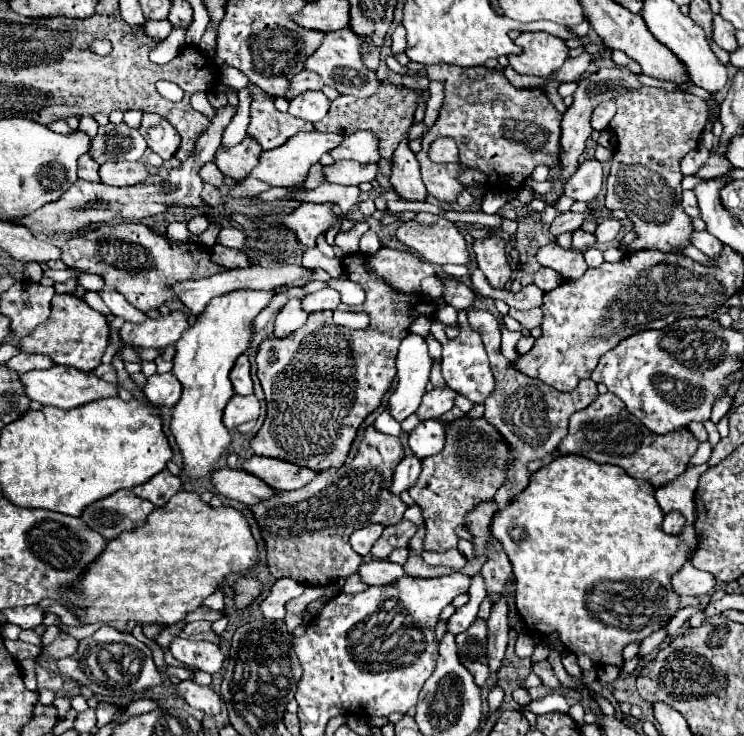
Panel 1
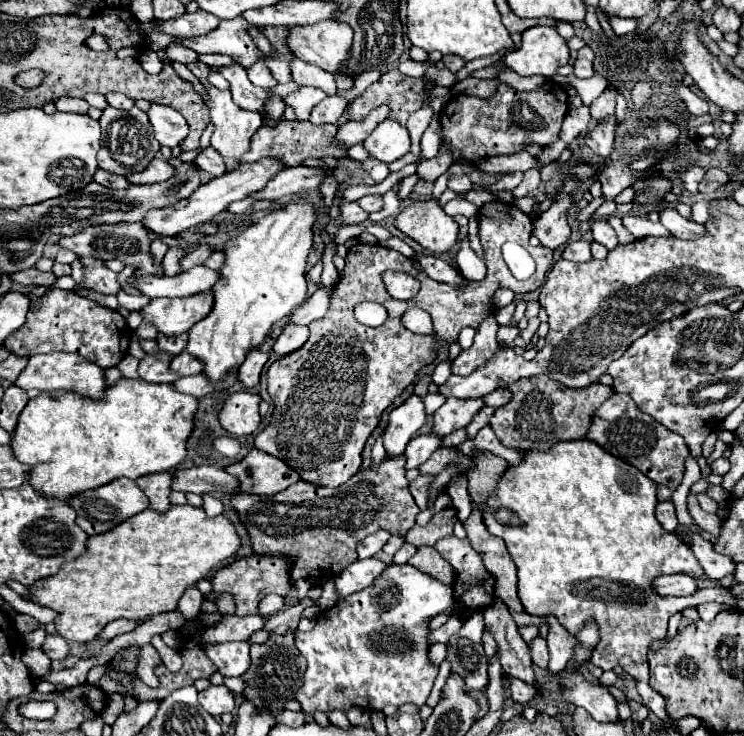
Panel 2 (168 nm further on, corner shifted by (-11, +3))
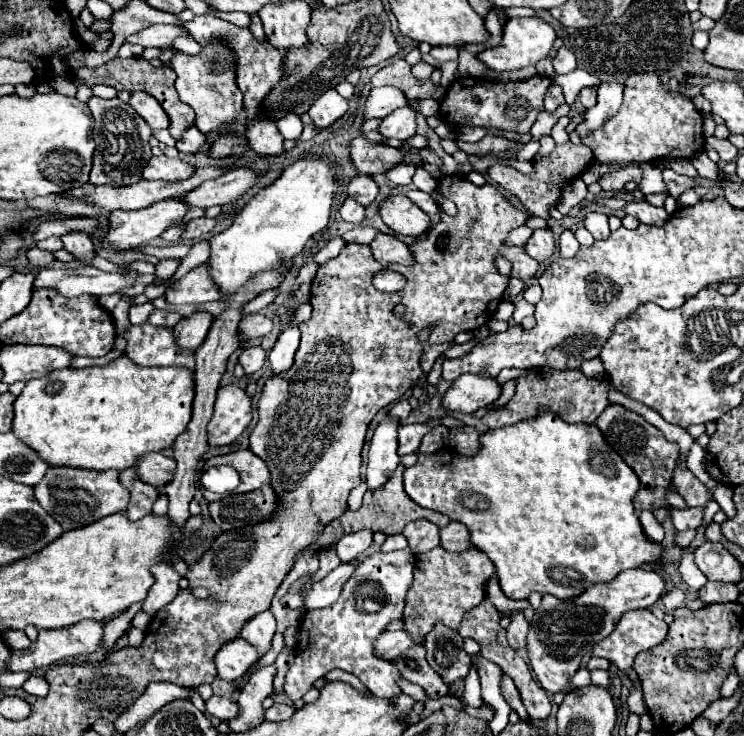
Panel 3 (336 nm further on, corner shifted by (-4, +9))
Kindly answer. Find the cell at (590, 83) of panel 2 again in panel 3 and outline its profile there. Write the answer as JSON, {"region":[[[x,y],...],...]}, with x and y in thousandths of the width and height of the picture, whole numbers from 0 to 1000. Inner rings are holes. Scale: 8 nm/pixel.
{"region":[[[758,158],[750,163],[741,178],[741,185],[749,196],[757,196],[765,192],[765,183],[761,179],[761,173],[766,166],[766,160]]]}

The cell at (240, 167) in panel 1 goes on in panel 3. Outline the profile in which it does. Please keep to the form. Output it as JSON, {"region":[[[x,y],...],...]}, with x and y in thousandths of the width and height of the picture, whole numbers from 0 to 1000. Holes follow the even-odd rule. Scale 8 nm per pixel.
{"region":[[[285,58],[285,64],[274,64],[266,77],[237,72],[228,83],[228,91],[239,102],[237,124],[242,135],[263,151],[263,173],[280,189],[298,183],[304,178],[304,170],[328,151],[328,132],[325,124],[317,118],[315,77],[298,58]]]}

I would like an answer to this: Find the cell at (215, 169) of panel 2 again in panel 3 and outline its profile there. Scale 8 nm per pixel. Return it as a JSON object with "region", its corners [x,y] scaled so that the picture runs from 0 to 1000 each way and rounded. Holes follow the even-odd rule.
{"region":[[[258,173],[258,175],[253,175],[247,183],[245,183],[245,189],[237,194],[237,200],[239,200],[239,205],[245,208],[245,211],[263,211],[272,200],[277,197],[277,186],[263,175],[263,173]]]}

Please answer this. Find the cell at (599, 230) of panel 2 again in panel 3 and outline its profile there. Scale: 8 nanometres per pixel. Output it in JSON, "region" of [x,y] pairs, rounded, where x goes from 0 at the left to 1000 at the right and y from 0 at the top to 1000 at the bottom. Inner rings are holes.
{"region":[[[793,287],[785,295],[785,308],[798,319],[798,325],[815,325],[820,319],[820,308],[817,308],[817,292],[815,289],[801,289]]]}

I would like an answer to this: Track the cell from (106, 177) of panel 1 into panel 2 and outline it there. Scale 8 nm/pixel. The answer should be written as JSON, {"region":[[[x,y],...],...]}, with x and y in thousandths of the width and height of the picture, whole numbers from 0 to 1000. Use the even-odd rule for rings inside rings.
{"region":[[[206,216],[192,235],[171,238],[171,243],[176,249],[184,249],[184,251],[198,251],[198,249],[219,249],[219,246],[230,243],[233,238],[235,238],[235,227],[233,224],[227,224],[219,216]]]}

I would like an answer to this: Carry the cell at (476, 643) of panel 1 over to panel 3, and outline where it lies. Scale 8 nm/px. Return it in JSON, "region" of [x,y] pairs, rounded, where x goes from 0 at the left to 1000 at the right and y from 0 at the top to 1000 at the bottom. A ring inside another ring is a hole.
{"region":[[[591,846],[583,852],[570,871],[573,895],[581,909],[597,923],[597,928],[608,931],[618,923],[626,923],[632,912],[632,890],[624,885],[624,868],[613,857],[602,857]]]}

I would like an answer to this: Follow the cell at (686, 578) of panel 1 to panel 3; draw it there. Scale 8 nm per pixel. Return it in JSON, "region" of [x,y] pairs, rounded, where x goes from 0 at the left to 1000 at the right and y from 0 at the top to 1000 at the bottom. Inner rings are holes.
{"region":[[[844,773],[836,776],[823,792],[798,795],[774,814],[755,817],[742,808],[731,808],[728,822],[712,846],[710,863],[712,904],[723,928],[742,944],[758,942],[766,931],[766,923],[780,909],[782,893],[796,885],[793,879],[823,860],[828,841],[847,827],[874,827],[884,814],[890,814],[895,803],[898,792],[882,776]]]}

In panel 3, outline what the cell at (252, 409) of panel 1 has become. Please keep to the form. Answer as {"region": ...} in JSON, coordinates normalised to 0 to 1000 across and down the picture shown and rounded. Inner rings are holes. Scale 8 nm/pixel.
{"region":[[[320,523],[293,529],[288,564],[280,575],[282,605],[309,605],[339,572],[336,539]]]}

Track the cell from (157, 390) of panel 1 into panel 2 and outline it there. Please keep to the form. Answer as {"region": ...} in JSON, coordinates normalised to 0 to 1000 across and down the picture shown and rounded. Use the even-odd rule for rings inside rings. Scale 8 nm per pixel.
{"region":[[[249,474],[249,480],[241,480],[233,485],[230,490],[230,501],[235,507],[241,507],[243,512],[251,512],[251,510],[265,510],[273,504],[273,496],[267,496],[267,490],[262,490],[262,485],[257,485]]]}

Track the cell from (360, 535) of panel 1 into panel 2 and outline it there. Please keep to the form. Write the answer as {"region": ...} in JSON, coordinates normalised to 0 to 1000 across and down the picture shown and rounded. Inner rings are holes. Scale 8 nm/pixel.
{"region":[[[507,721],[501,727],[493,727],[483,740],[480,740],[480,760],[493,760],[493,757],[504,757],[512,743],[520,738],[526,727],[520,721]]]}

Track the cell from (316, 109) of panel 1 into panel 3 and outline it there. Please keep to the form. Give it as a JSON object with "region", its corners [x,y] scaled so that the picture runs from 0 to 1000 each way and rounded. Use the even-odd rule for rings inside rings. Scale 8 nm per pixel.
{"region":[[[441,121],[430,135],[425,135],[414,151],[425,173],[435,175],[444,167],[449,167],[454,159],[460,159],[468,151],[468,137],[457,132],[449,121]]]}

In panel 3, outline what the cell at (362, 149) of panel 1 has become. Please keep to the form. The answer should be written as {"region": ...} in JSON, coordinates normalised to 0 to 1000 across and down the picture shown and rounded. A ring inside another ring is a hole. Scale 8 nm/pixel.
{"region":[[[538,145],[530,154],[524,154],[522,159],[513,162],[508,181],[513,183],[513,189],[535,189],[535,192],[546,192],[548,186],[554,186],[559,181],[559,164],[556,164],[556,151],[551,145]]]}

